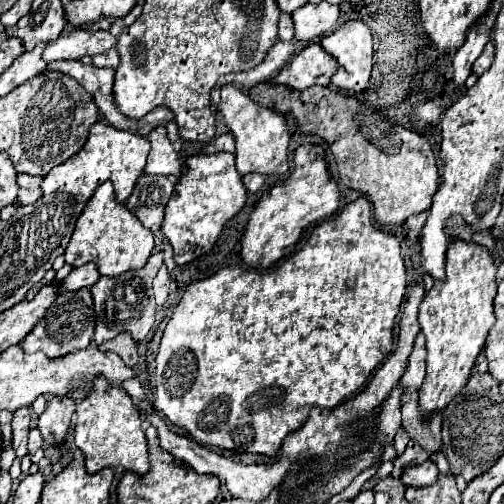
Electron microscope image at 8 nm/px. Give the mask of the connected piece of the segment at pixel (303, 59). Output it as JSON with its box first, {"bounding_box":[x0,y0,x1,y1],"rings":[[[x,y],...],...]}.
{"bounding_box":[275,43,337,89],"rings":[[[309,43],[275,75],[275,83],[289,85],[293,89],[329,85],[329,79],[335,75],[337,67],[335,57],[325,53],[319,43]]]}

